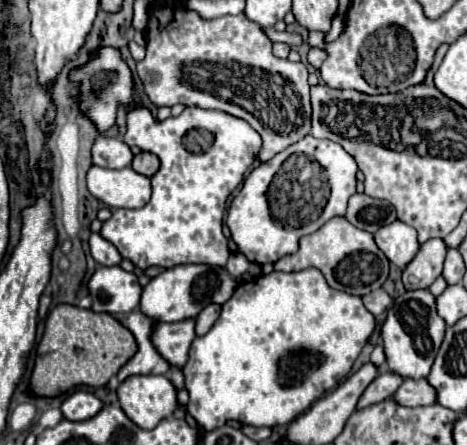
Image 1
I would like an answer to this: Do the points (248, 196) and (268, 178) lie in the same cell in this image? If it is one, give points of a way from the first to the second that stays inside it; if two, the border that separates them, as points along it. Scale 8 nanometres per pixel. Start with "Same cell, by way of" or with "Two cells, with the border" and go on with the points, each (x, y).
Same cell, by way of (258, 174)

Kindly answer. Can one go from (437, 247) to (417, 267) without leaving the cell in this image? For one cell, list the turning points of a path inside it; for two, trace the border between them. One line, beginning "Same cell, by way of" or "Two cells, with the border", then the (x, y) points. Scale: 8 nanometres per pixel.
Same cell, by way of (426, 256)

